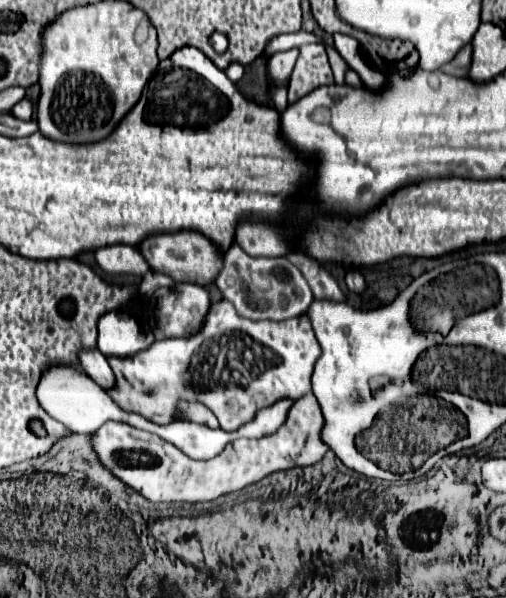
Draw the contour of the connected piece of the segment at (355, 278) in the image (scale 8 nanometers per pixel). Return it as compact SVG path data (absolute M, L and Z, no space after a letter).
M350 271L348 275L346 275L346 285L348 285L348 289L352 291L352 293L364 293L364 279L362 279L362 275L360 273L356 273L356 271Z

